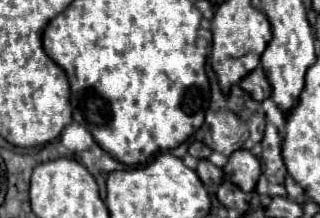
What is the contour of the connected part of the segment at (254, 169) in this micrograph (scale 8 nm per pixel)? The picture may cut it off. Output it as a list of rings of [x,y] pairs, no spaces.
[[[237,150],[231,154],[223,172],[243,192],[253,192],[261,176],[261,162],[249,150]]]

